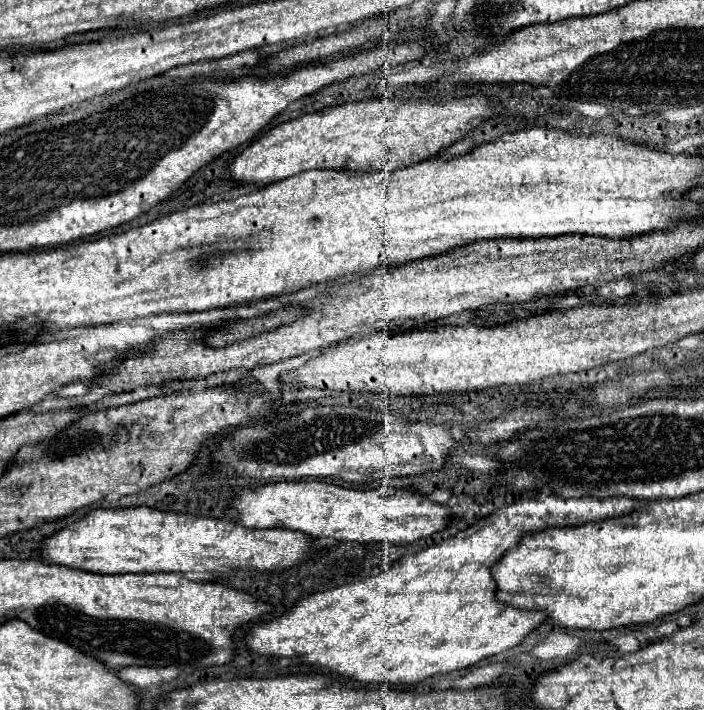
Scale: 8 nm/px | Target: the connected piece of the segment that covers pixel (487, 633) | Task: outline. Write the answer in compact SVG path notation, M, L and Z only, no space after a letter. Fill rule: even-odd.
M545 496L545 498L521 498L517 502L513 502L511 506L505 506L505 508L499 508L495 510L493 514L481 518L479 522L475 522L473 526L469 526L467 530L461 530L455 538L449 538L449 540L443 540L441 544L435 544L435 546L429 546L427 550L421 550L417 554L409 554L409 556L403 556L394 563L385 563L380 566L378 574L375 576L369 576L365 580L359 580L359 582L353 582L353 584L343 584L343 586L335 586L331 590L323 590L323 592L315 592L303 600L299 600L289 612L285 612L283 616L279 618L273 618L271 622L263 622L263 624L257 624L251 628L251 632L245 636L245 642L247 646L257 652L257 654L267 654L267 656L295 656L295 654L305 654L303 662L305 664L313 664L313 666L319 666L319 668L327 668L331 674L343 674L343 676L349 676L349 678L355 678L359 682L387 682L387 684L415 684L415 682L421 682L433 674L445 674L445 672L453 672L453 670L459 670L459 668L467 668L467 666L473 666L477 664L479 660L487 658L487 656L493 656L493 654L499 654L499 652L505 652L513 646L517 646L529 632L533 632L541 622L547 620L547 614L541 612L541 610L519 610L511 604L505 604L505 602L499 602L495 598L495 592L497 592L497 584L493 582L493 574L491 574L491 568L501 560L501 556L505 554L505 550L509 548L515 548L519 544L519 540L525 536L525 534L533 534L533 532L541 532L541 530L547 530L547 528L565 528L565 526L583 526L587 522L597 522L597 520L605 520L607 516L613 518L613 516L623 516L623 514L629 514L637 508L641 508L643 502L631 502L631 498L603 498L603 502L597 502L597 498L559 498L559 496Z

